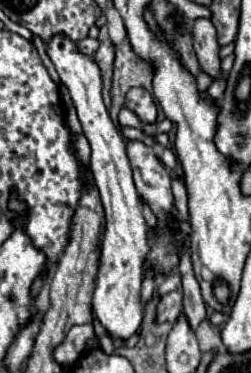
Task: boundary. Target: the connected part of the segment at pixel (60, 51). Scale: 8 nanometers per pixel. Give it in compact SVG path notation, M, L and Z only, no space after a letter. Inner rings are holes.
M60 35L46 45L46 53L52 59L62 83L70 91L72 103L78 111L78 119L84 129L84 137L90 141L92 147L90 169L94 173L96 187L100 191L100 199L106 213L106 231L100 251L92 309L110 337L128 339L142 323L140 285L142 285L142 261L148 255L148 239L146 239L148 225L140 213L140 199L132 181L132 169L126 157L124 137L110 121L110 115L102 103L100 93L102 77L94 59L78 53L74 43Z

